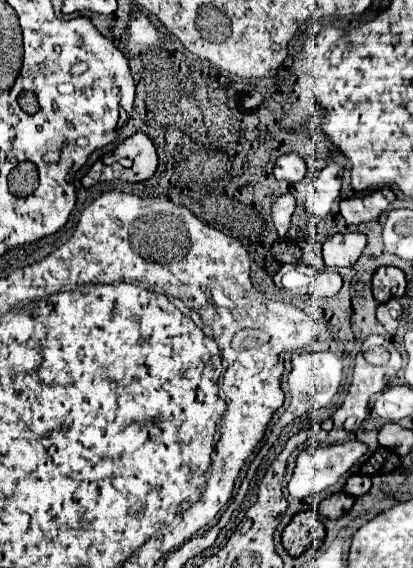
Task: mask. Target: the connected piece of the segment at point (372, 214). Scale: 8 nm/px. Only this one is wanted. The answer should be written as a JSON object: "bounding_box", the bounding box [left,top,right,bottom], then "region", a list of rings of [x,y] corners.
{"bounding_box":[340,188,394,226],"region":[[[390,188],[376,190],[374,194],[364,196],[364,198],[348,198],[348,200],[340,202],[340,214],[352,226],[370,222],[370,220],[376,220],[388,208],[392,198],[394,198],[394,194]]]}

